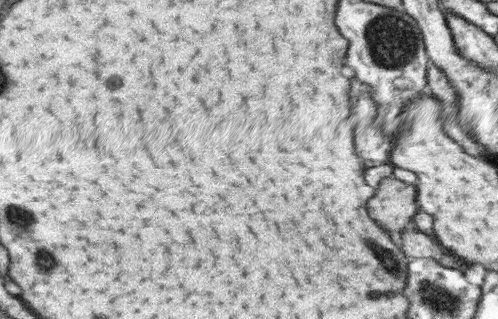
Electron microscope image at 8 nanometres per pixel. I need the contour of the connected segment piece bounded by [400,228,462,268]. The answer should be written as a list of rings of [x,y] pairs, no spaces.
[[[414,228],[405,229],[401,231],[400,241],[401,250],[411,260],[416,258],[434,259],[445,267],[453,268],[462,265],[460,260],[437,243],[430,233],[422,233]]]

